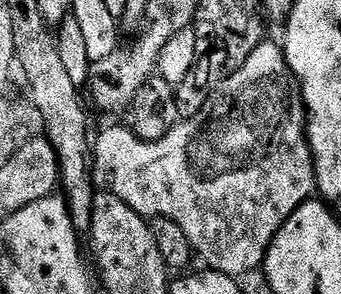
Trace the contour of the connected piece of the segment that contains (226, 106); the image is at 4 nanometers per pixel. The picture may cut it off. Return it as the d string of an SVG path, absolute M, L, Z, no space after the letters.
M265 42L256 47L254 54L246 58L244 65L212 95L210 102L206 102L206 106L202 106L198 114L194 114L188 120L181 120L162 138L143 140L133 134L132 129L127 126L108 128L100 137L95 137L94 151L91 155L92 179L95 180L99 191L113 192L118 198L122 198L122 202L126 202L126 206L130 206L130 210L134 210L140 216L145 218L161 216L170 218L170 222L178 222L178 226L182 226L186 238L190 240L193 253L199 259L201 256L211 271L224 272L233 278L241 278L240 276L254 271L255 268L257 271L263 265L268 248L274 242L278 230L282 230L286 218L290 218L290 214L294 214L298 206L313 199L317 191L316 167L312 161L312 148L308 145L308 117L308 110L304 107L304 91L300 89L300 81L296 79L296 75L286 62L283 47L279 43Z

